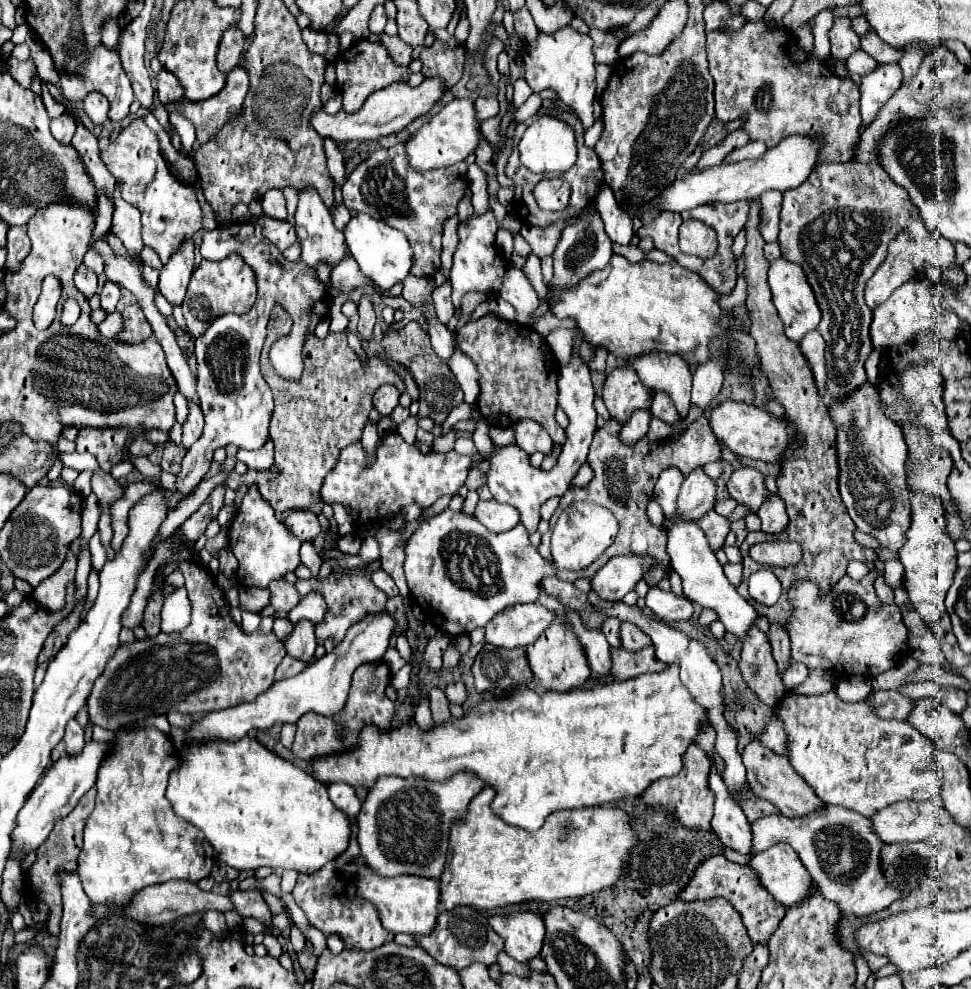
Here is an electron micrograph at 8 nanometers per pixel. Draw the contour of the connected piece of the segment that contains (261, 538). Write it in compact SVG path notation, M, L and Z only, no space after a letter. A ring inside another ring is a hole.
M250 488L244 496L234 522L230 524L230 550L238 558L238 582L242 586L266 588L270 580L284 576L284 572L294 570L300 564L300 540L294 538L282 520L276 518L269 502L262 498L258 488Z

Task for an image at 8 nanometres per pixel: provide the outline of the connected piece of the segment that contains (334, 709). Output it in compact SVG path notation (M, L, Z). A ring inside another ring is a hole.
M378 612L378 614L368 614L362 618L358 624L354 624L346 638L336 644L336 648L322 656L320 660L312 662L306 670L300 674L274 682L270 690L260 694L254 702L248 704L238 704L234 708L210 712L204 720L194 722L192 730L186 732L186 744L192 740L238 740L246 736L252 728L270 728L274 722L296 722L302 714L306 712L316 712L322 716L332 716L346 706L348 690L350 690L350 678L358 666L364 662L378 662L384 658L384 652L388 648L388 640L394 632L394 616L390 612Z

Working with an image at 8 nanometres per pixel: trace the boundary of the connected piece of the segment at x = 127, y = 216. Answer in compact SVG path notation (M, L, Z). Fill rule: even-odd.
M116 182L116 192L114 192L114 220L112 220L112 230L116 236L124 242L130 254L138 254L144 244L140 238L140 210L130 206L126 200L122 200L120 194L120 184Z

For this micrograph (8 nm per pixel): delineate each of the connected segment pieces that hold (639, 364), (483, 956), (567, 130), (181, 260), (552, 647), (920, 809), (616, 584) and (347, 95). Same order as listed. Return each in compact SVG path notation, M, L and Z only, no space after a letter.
M650 352L634 358L626 358L640 382L652 390L662 390L676 404L680 416L688 414L690 408L690 382L692 372L682 356L665 352Z
M460 906L456 910L444 910L438 916L438 926L434 926L432 934L426 934L422 938L414 936L414 940L430 954L434 960L442 962L444 966L450 966L454 970L460 970L472 962L482 962L486 966L496 962L498 952L504 948L504 940L490 928L486 916L472 906Z
M542 116L526 128L518 143L522 164L534 173L564 172L570 170L578 158L576 154L576 134L574 128L556 116Z
M188 238L186 242L182 242L180 250L176 250L176 254L168 260L168 264L160 272L158 290L168 298L170 304L182 304L192 270L194 270L194 240Z
M540 588L540 598L538 602L542 602L548 610L554 610L556 618L554 622L544 630L544 634L526 648L528 652L528 662L530 668L534 670L534 678L538 688L542 690L554 690L554 692L570 692L572 688L582 686L582 682L586 682L586 678L590 678L590 666L586 662L586 654L578 642L578 638L574 638L574 630L570 630L570 626L566 626L566 608L556 600L550 598L548 594L544 594L544 590Z
M896 802L870 818L882 842L918 842L934 832L934 802Z
M614 556L592 576L592 592L604 602L620 602L652 564L650 558Z
M362 40L362 52L356 46L344 50L336 58L336 66L338 66L338 74L342 70L342 76L344 76L342 82L336 82L336 88L340 90L342 100L344 100L342 102L344 112L356 112L374 90L386 88L394 82L408 82L408 78L410 78L410 68L408 66L396 64L384 44L370 42L370 40Z

